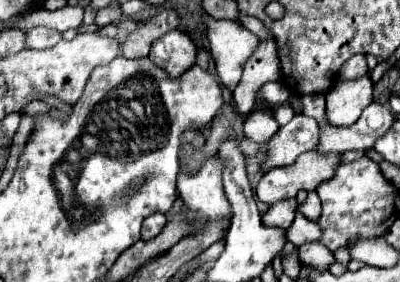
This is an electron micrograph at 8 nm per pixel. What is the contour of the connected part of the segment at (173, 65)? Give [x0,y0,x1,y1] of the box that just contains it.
[148,31,196,77]

